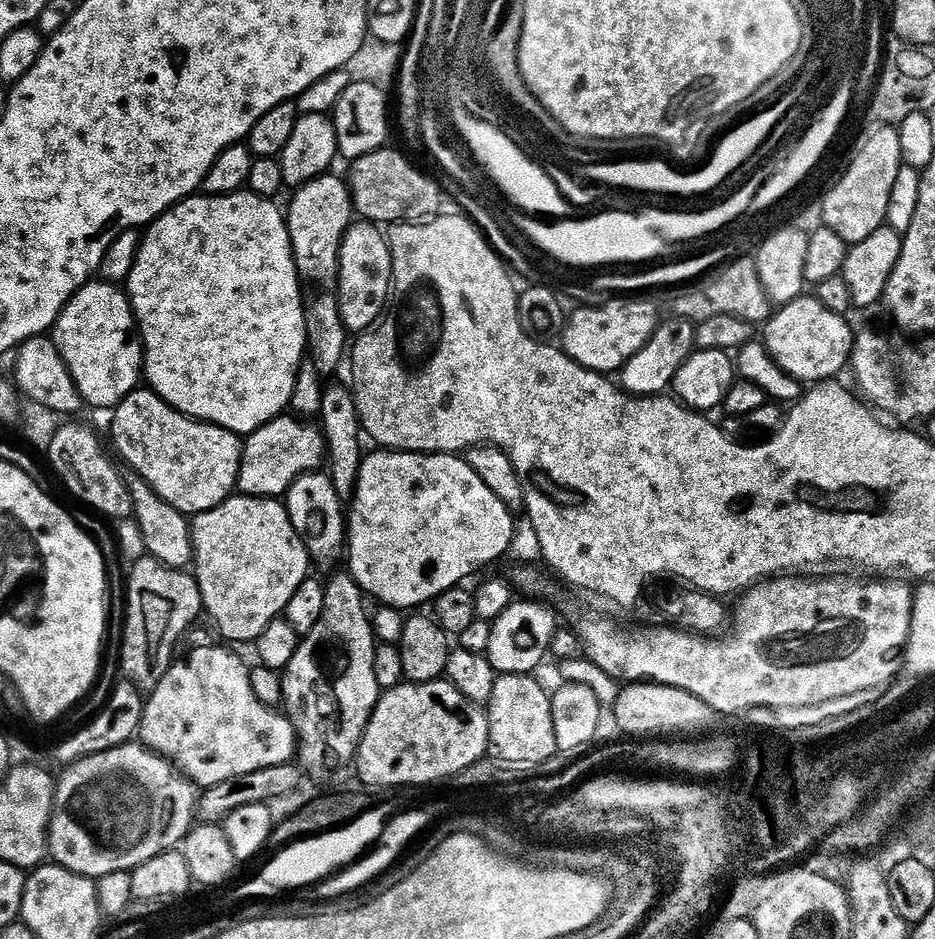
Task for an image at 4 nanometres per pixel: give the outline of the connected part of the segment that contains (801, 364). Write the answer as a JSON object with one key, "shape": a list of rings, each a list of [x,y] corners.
{"shape":[[[805,294],[800,296],[794,302],[783,305],[773,315],[767,324],[763,325],[762,344],[767,348],[767,352],[771,356],[777,366],[786,374],[790,374],[795,380],[803,382],[805,385],[812,386],[817,382],[831,380],[839,377],[839,372],[849,367],[852,358],[852,341],[854,339],[854,328],[848,325],[849,321],[845,317],[834,314],[830,310],[826,310],[826,306],[822,306],[822,302],[813,298],[811,295]]]}

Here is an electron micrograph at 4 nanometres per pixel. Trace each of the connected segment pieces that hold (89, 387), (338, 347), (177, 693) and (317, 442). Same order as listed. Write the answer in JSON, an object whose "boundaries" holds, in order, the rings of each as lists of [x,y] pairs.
{"boundaries":[[[[89,282],[68,299],[68,305],[60,311],[51,339],[56,342],[56,349],[62,354],[78,390],[82,394],[85,405],[96,408],[115,409],[131,392],[136,391],[142,380],[144,371],[144,346],[138,335],[138,321],[128,299],[127,291],[112,282]]],[[[325,174],[310,182],[299,185],[292,196],[292,205],[286,208],[288,233],[292,243],[292,253],[296,259],[296,269],[300,275],[300,291],[304,293],[304,312],[308,316],[308,347],[311,363],[316,365],[321,377],[329,378],[340,367],[345,367],[350,352],[350,333],[342,322],[340,313],[340,247],[344,236],[354,223],[354,192],[340,176]]],[[[196,648],[168,667],[167,674],[147,697],[138,740],[150,751],[171,760],[201,789],[213,788],[218,782],[254,770],[293,763],[298,752],[296,731],[287,715],[258,702],[258,694],[254,694],[254,686],[250,686],[249,665],[244,665],[228,648]]],[[[281,414],[262,426],[257,432],[243,441],[240,454],[240,479],[238,488],[245,496],[262,496],[265,498],[280,498],[287,493],[290,485],[304,472],[314,472],[326,460],[326,441],[319,427],[311,428],[311,423],[297,418],[292,414]]]]}

